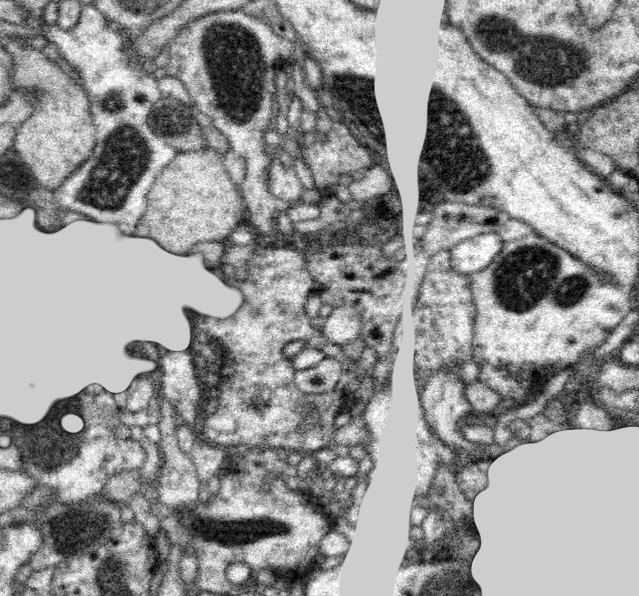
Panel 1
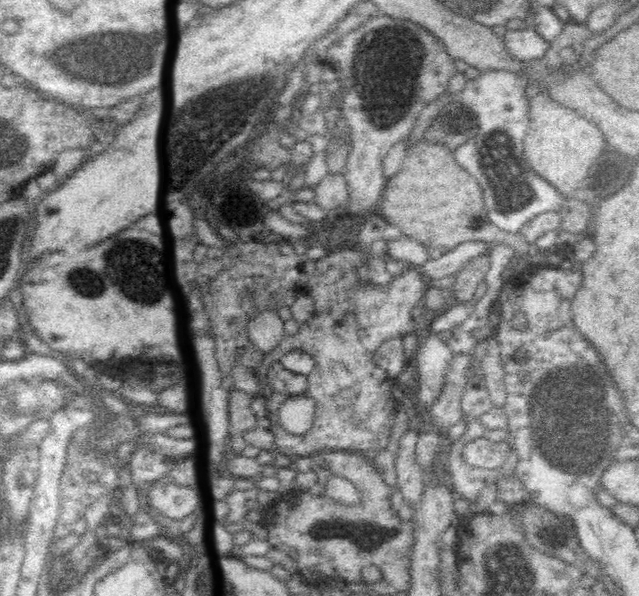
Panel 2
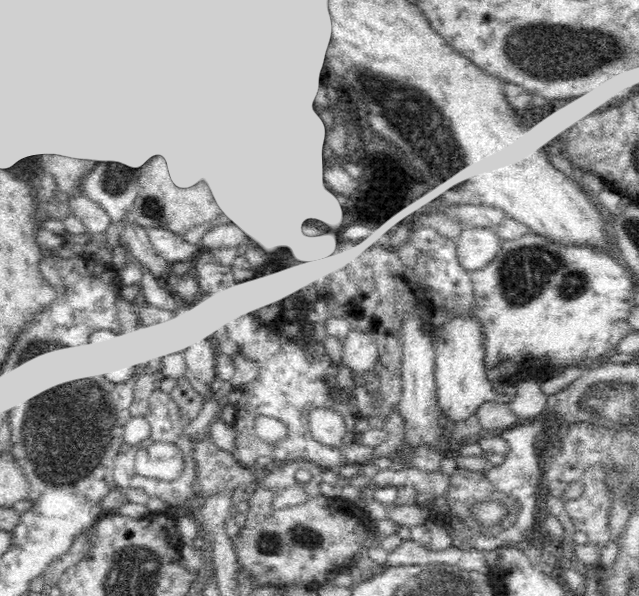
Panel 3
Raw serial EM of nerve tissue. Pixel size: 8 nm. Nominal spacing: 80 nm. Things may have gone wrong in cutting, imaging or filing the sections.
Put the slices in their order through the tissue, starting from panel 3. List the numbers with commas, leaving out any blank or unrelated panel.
3, 2, 1

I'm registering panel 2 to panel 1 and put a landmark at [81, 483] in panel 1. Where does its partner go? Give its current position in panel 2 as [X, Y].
[541, 484]

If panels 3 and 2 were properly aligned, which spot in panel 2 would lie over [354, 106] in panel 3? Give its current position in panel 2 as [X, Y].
[266, 117]

